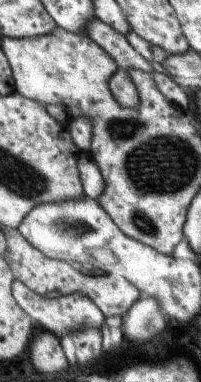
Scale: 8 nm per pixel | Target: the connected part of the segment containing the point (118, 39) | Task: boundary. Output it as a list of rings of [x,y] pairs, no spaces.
[[[97,16],[88,25],[88,32],[86,34],[93,38],[100,46],[103,46],[111,54],[111,57],[115,58],[117,67],[121,68],[122,71],[138,69],[153,73],[153,67],[129,43],[126,35],[119,33],[114,27],[102,22]]]

